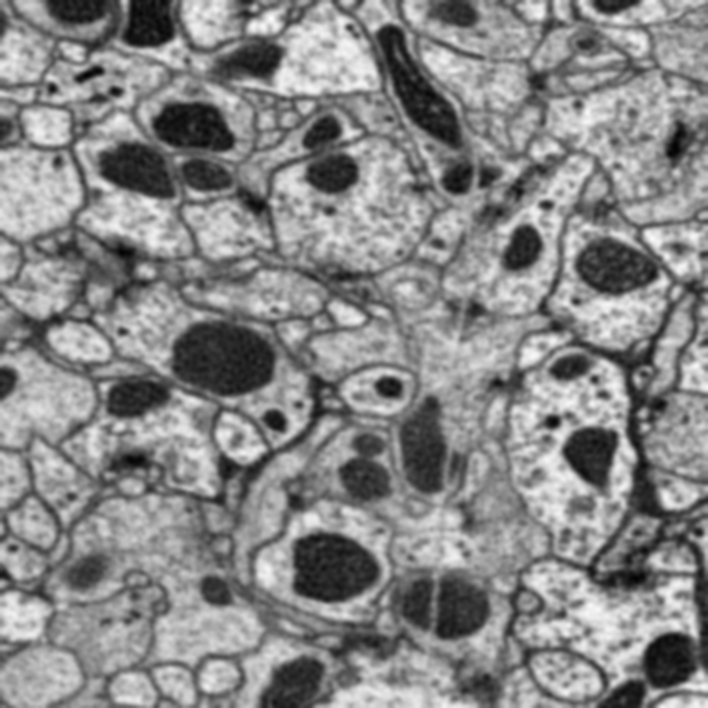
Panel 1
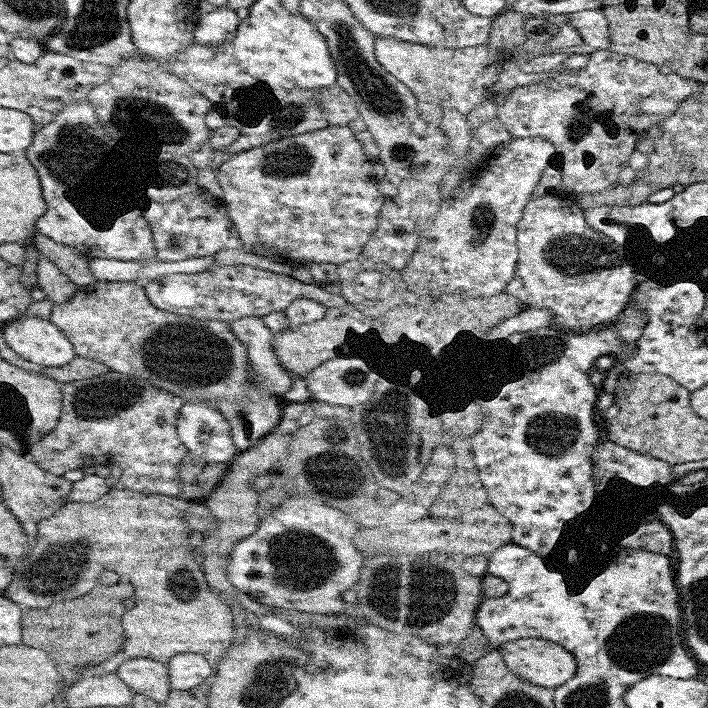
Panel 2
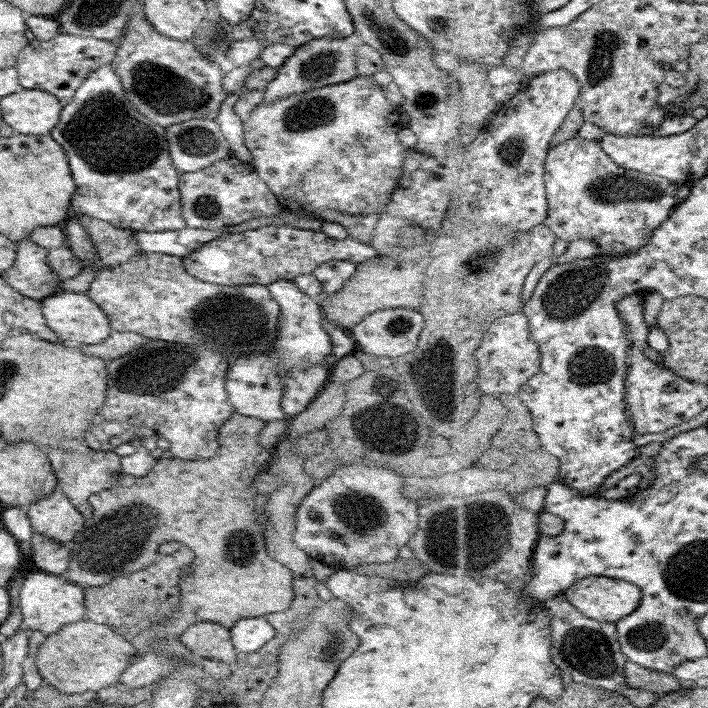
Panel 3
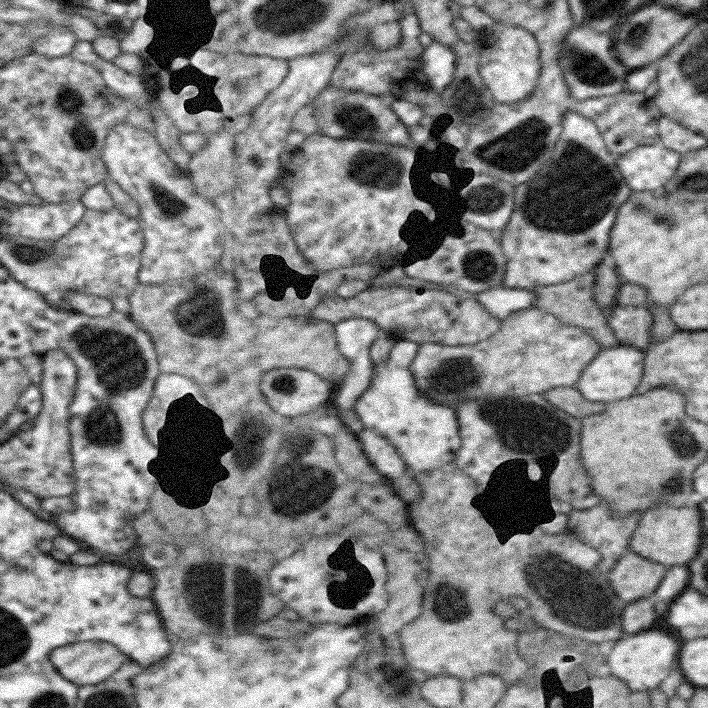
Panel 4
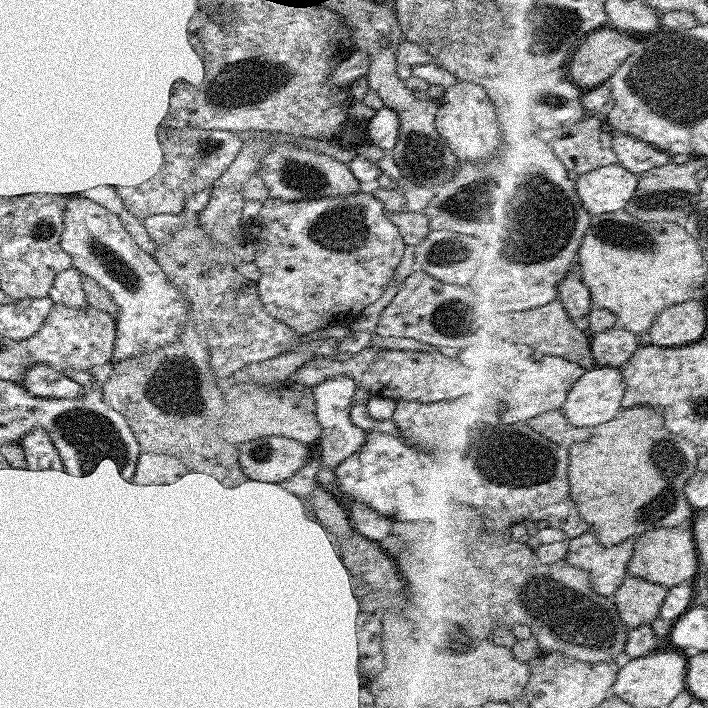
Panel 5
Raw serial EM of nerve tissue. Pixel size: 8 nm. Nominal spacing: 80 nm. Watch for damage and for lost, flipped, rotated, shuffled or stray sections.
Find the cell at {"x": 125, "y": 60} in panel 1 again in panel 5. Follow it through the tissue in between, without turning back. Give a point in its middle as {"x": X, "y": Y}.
{"x": 585, "y": 147}

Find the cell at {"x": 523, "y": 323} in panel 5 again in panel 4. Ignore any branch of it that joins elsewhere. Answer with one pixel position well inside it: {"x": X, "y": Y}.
{"x": 575, "y": 303}

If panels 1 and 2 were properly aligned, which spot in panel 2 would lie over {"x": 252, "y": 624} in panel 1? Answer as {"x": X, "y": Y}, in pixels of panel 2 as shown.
{"x": 221, "y": 620}

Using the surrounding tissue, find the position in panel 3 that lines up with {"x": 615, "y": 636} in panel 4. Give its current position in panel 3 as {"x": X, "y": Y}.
{"x": 76, "y": 581}

